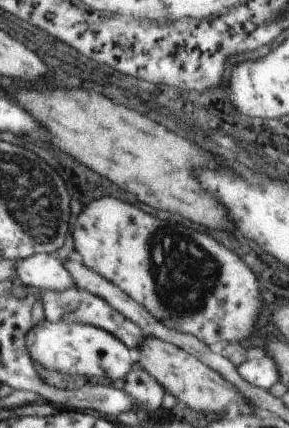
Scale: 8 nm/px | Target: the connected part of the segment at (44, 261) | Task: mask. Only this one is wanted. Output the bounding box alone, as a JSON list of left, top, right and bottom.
[20,253,76,292]

